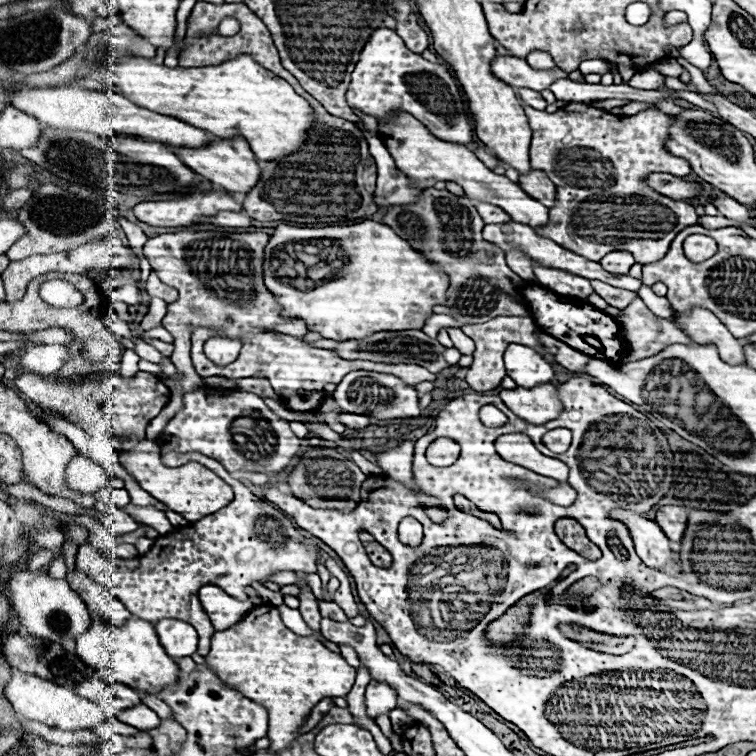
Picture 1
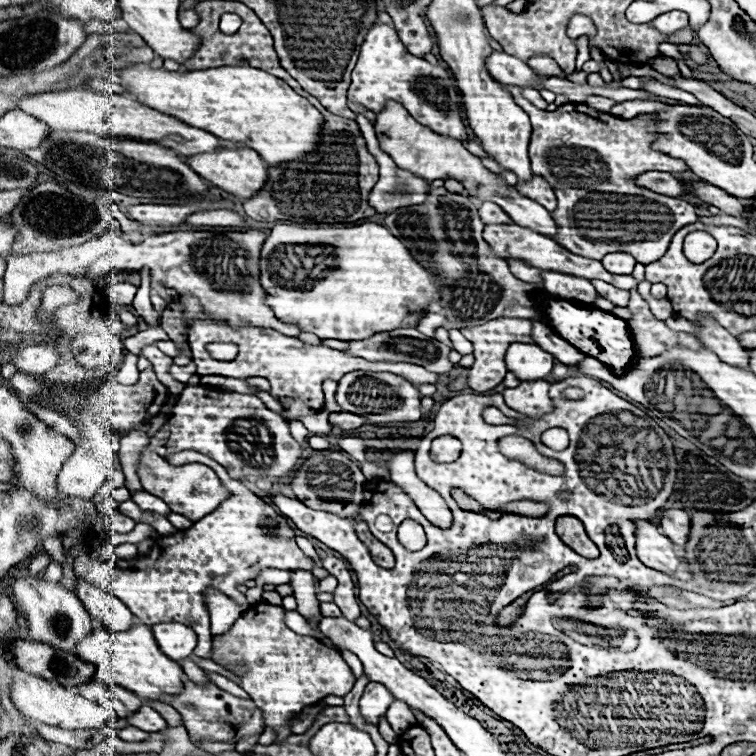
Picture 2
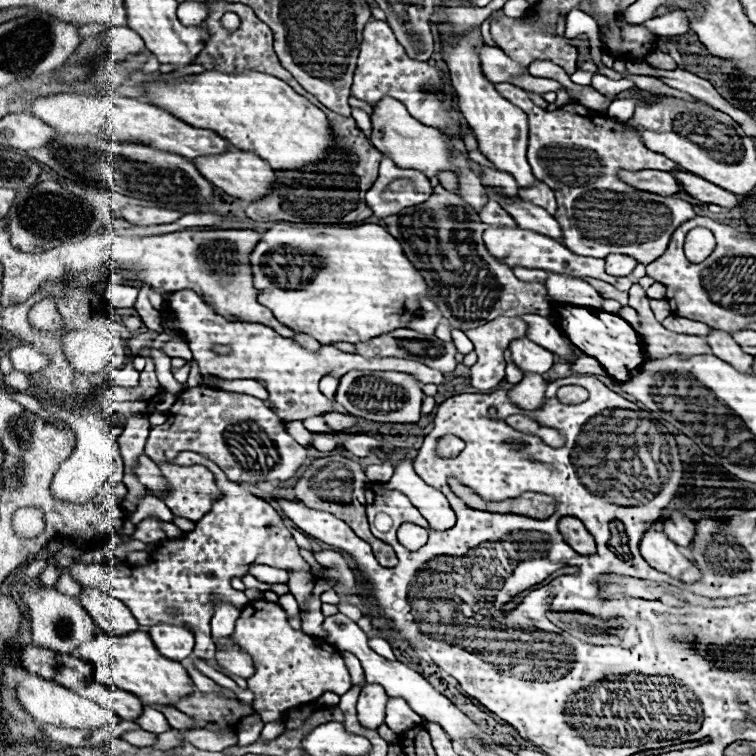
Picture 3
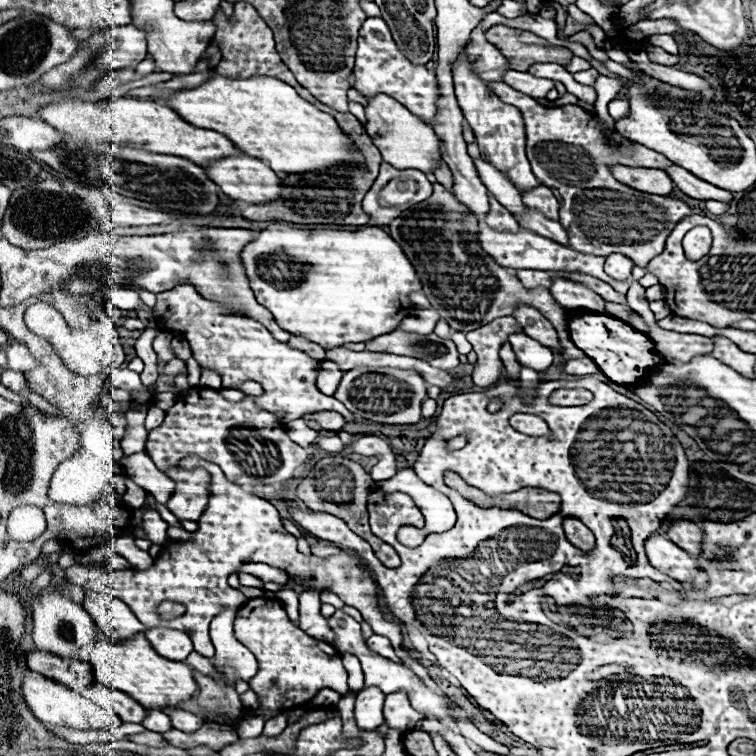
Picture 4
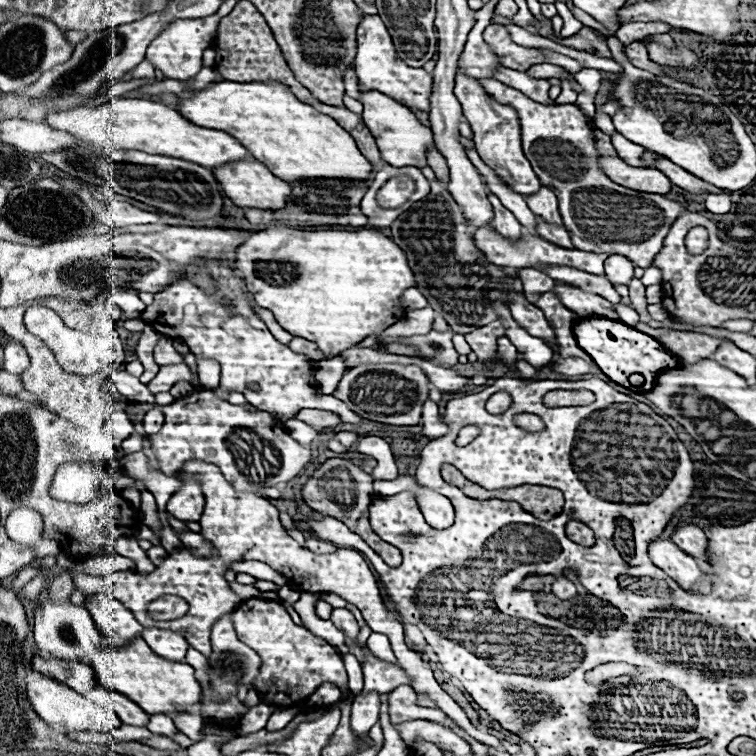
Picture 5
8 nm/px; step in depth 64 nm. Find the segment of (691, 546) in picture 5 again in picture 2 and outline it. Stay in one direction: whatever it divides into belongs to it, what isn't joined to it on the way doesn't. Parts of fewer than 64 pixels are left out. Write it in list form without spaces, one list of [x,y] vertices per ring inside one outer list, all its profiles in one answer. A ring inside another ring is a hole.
[[[666,510],[662,520],[660,520],[660,526],[662,526],[662,532],[674,542],[674,544],[680,544],[684,546],[688,536],[690,536],[690,516],[684,512],[684,510]]]

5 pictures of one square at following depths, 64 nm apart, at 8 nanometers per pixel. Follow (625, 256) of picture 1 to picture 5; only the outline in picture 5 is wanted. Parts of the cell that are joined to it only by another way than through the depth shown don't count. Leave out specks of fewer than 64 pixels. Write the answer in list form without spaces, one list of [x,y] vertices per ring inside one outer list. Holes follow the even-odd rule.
[[[612,254],[606,260],[606,272],[604,274],[612,284],[628,284],[632,280],[632,272],[634,272],[634,264],[624,256]]]

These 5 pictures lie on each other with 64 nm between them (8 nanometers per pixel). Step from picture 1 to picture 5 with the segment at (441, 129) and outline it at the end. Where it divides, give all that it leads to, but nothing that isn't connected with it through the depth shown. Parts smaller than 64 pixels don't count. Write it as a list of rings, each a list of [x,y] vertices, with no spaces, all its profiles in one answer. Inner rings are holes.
[[[364,16],[358,24],[358,54],[356,54],[356,76],[362,90],[378,90],[384,92],[408,108],[418,108],[430,112],[430,92],[432,92],[432,76],[424,68],[410,68],[404,64],[394,50],[392,38],[380,20],[380,16]]]

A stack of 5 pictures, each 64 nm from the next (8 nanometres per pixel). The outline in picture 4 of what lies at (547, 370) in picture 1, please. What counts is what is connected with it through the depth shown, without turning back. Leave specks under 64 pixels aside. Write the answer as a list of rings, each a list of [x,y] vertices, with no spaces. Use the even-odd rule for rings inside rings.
[[[516,332],[508,338],[508,342],[512,344],[516,358],[522,366],[534,368],[536,372],[546,370],[552,364],[552,350],[542,346],[538,340],[528,338],[524,332]]]

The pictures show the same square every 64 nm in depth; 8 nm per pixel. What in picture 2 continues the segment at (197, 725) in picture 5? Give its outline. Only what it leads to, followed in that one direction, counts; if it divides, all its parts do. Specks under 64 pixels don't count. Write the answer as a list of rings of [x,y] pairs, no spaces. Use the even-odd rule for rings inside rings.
[[[146,700],[144,704],[148,704],[150,708],[154,708],[156,712],[160,712],[162,718],[168,722],[168,726],[182,726],[180,714],[170,704],[164,704],[164,702],[158,702],[158,700]]]

